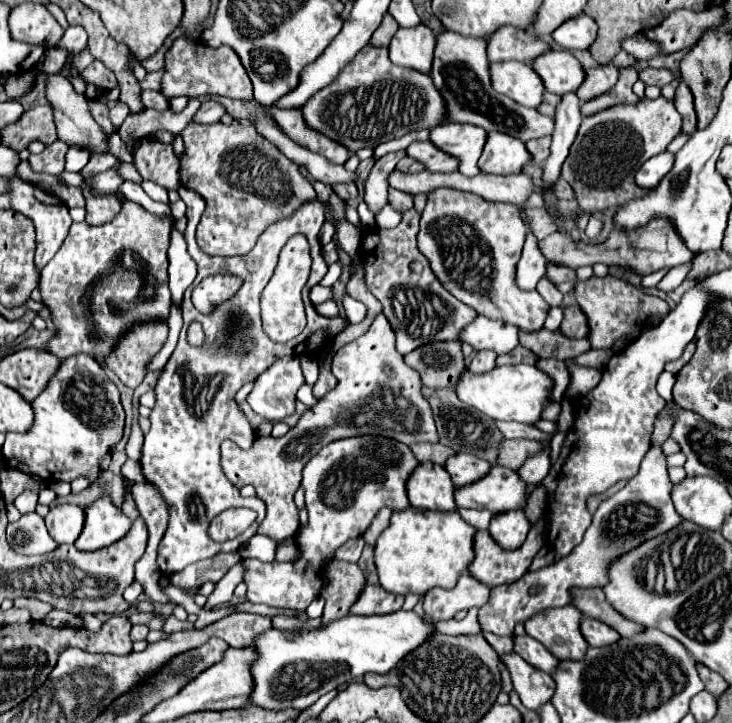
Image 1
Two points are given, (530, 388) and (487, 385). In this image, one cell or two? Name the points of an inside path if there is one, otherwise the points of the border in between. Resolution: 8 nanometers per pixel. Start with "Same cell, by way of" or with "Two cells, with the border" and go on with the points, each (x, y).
Same cell, by way of (528, 391)

